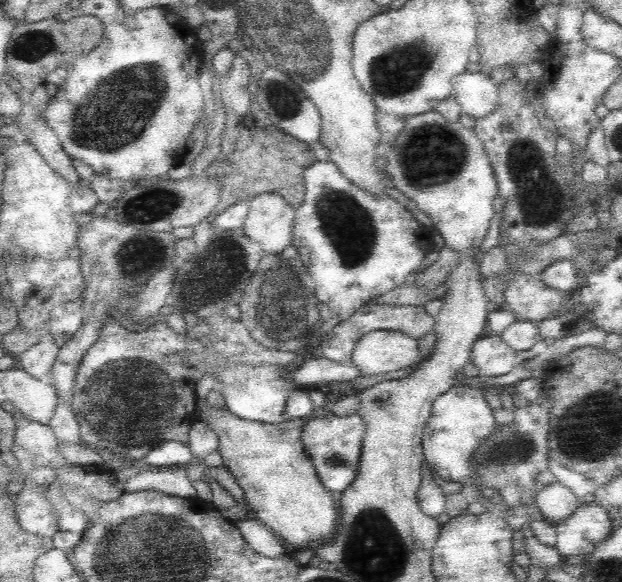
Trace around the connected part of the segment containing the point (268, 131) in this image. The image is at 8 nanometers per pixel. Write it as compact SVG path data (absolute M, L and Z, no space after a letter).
M252 97L252 107L244 115L244 125L238 133L236 139L236 149L230 157L224 161L216 163L216 173L222 183L222 193L220 193L220 203L214 209L214 215L222 213L224 209L236 205L236 203L246 203L260 193L278 193L282 195L294 209L298 209L304 201L304 171L316 163L316 157L310 149L310 145L302 143L296 137L290 137L284 133L278 125L272 123L268 113L260 107L258 99Z

